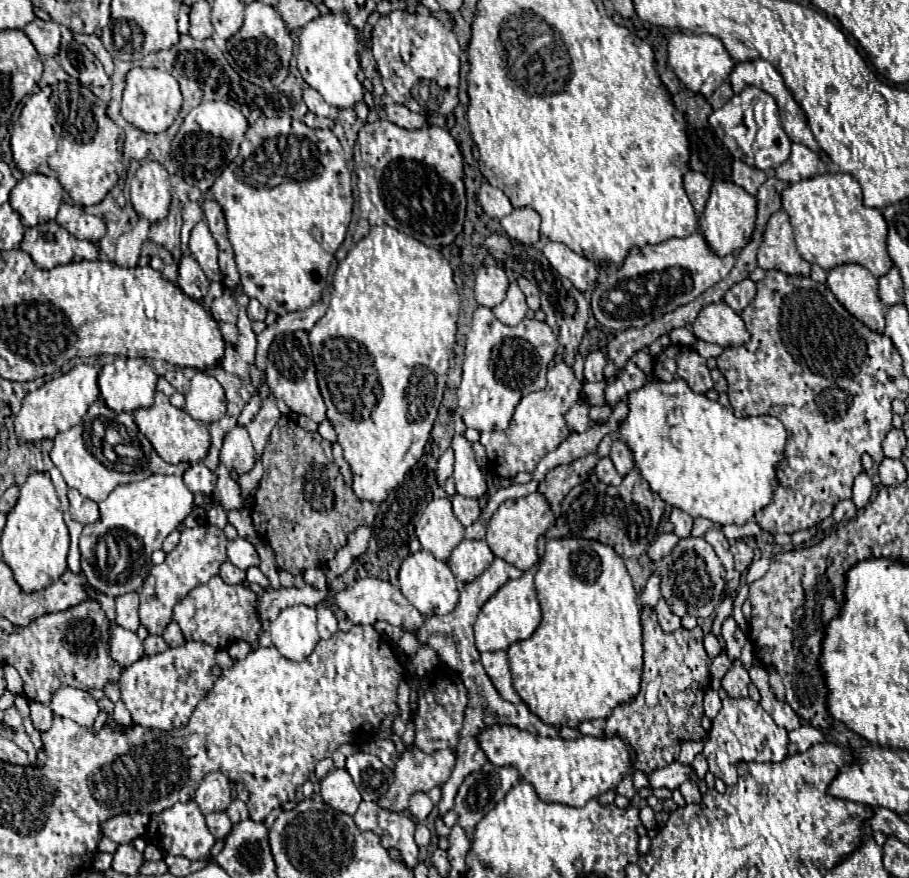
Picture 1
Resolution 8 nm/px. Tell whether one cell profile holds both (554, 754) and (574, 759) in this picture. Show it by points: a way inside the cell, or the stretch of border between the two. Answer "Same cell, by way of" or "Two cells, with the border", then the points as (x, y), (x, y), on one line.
Same cell, by way of (564, 760)

